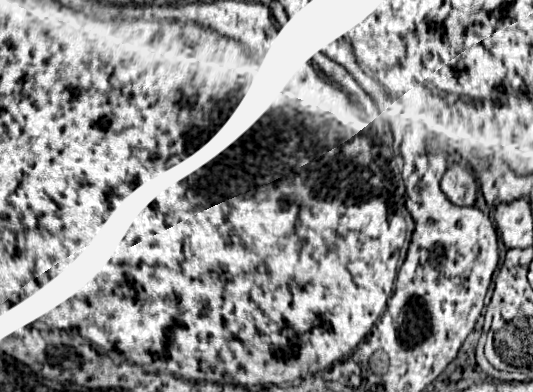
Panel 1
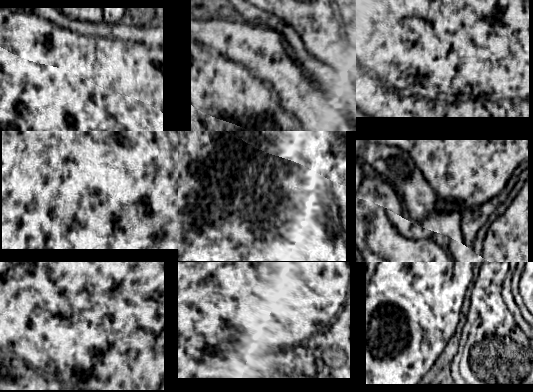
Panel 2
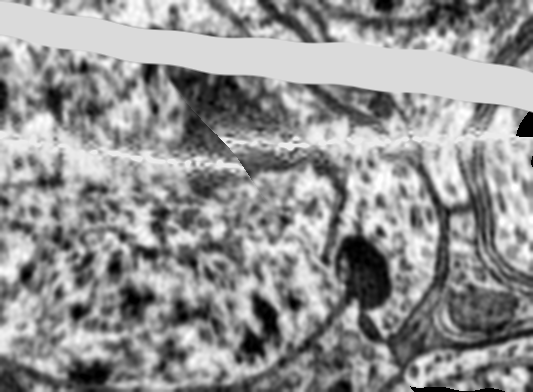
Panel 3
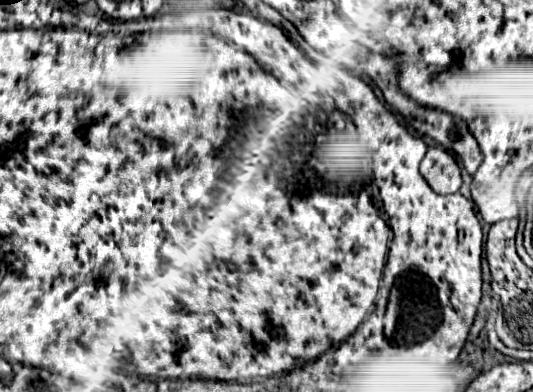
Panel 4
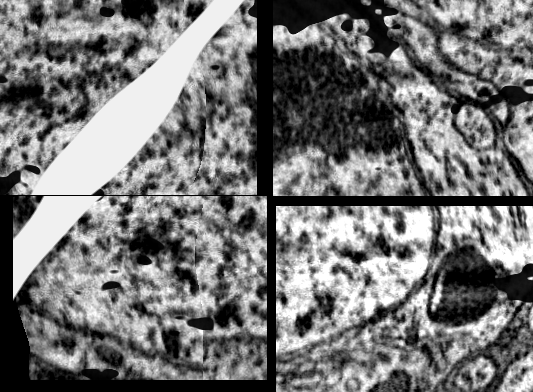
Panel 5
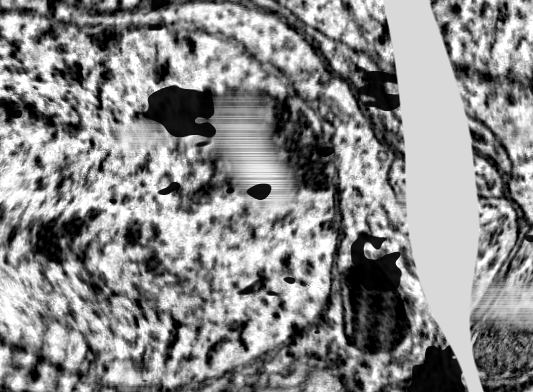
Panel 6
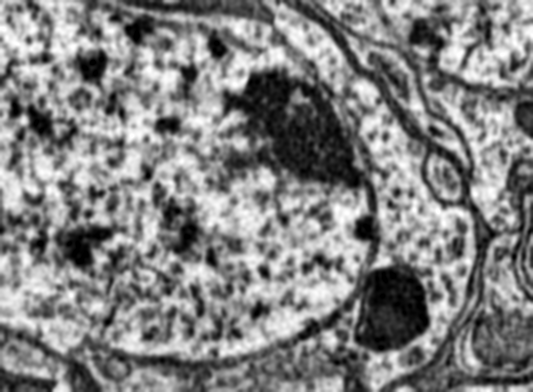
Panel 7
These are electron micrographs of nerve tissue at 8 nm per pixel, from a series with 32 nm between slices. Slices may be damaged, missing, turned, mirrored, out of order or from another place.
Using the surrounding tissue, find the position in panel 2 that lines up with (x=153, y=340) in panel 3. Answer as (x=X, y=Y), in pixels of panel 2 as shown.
(x=113, y=346)

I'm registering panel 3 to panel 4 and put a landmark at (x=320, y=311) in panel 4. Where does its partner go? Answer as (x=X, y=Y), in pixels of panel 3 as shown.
(x=301, y=290)

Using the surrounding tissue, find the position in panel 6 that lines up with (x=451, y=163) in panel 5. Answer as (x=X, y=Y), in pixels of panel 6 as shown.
(x=373, y=209)

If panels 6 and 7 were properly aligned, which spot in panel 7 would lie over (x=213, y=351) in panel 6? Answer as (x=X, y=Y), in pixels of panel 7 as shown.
(x=237, y=334)

